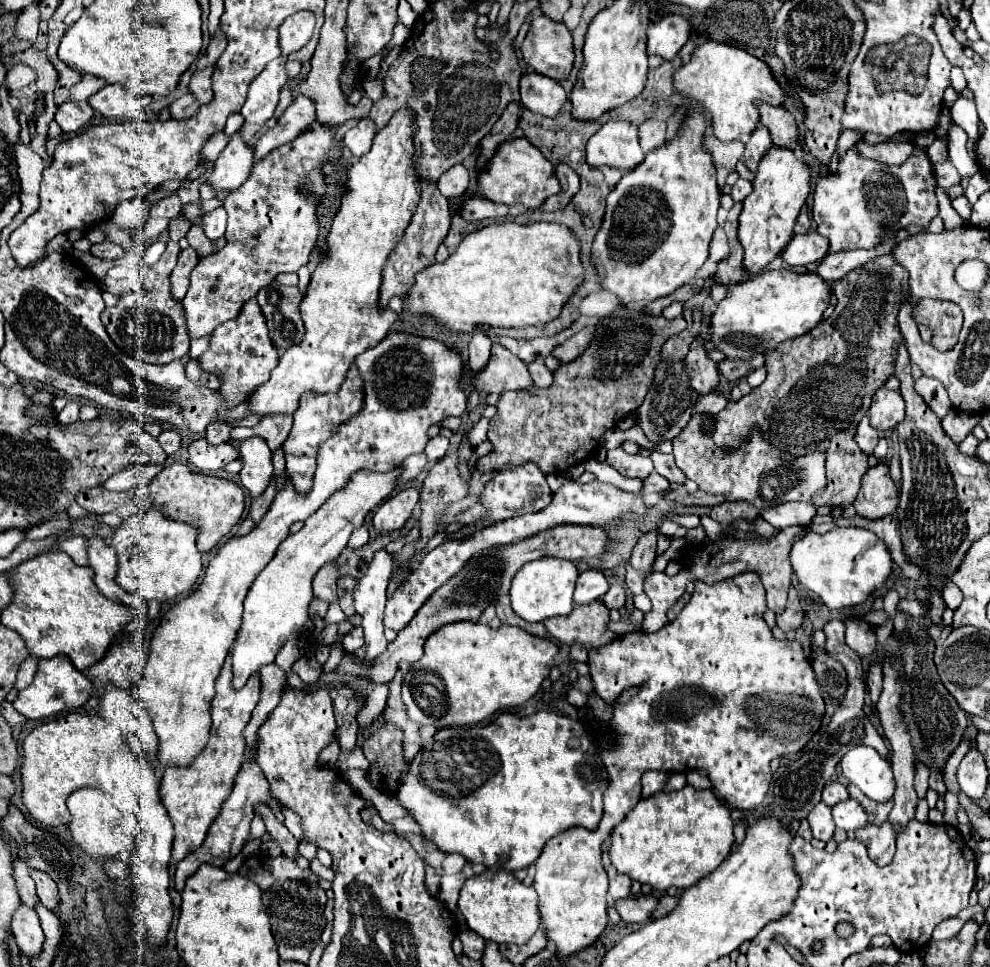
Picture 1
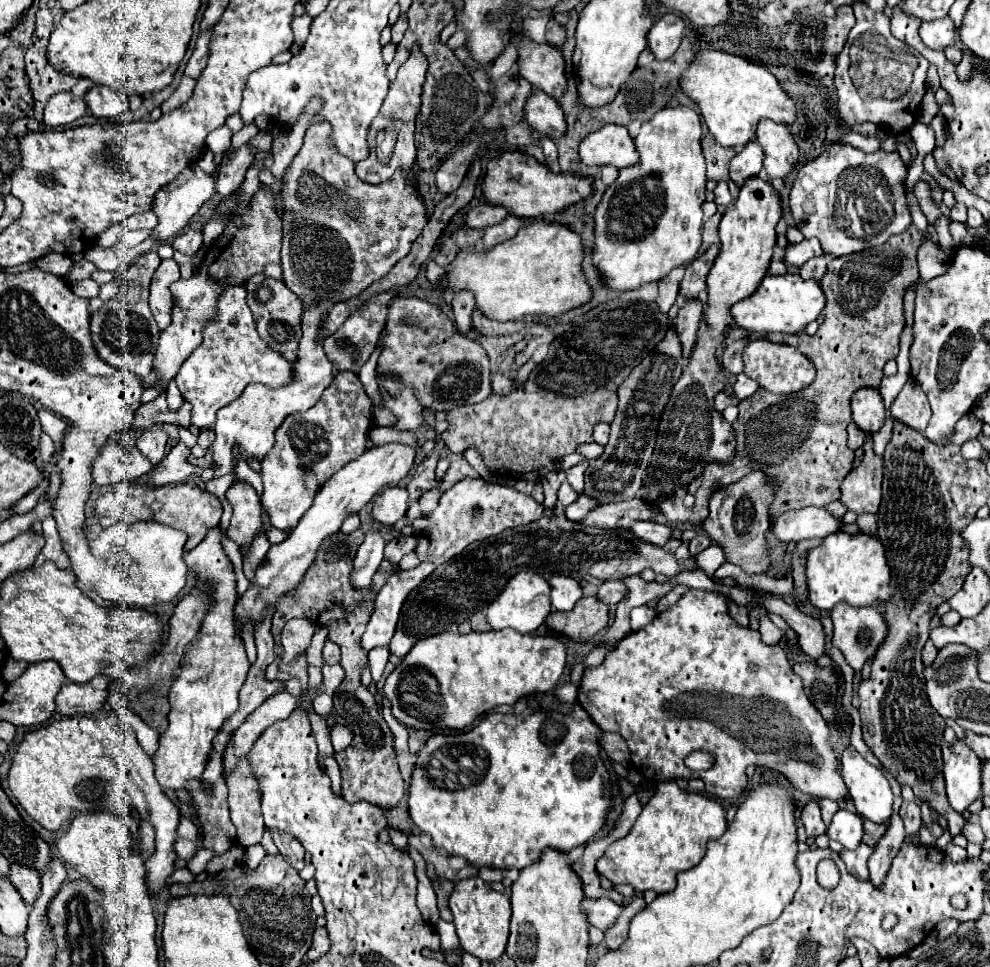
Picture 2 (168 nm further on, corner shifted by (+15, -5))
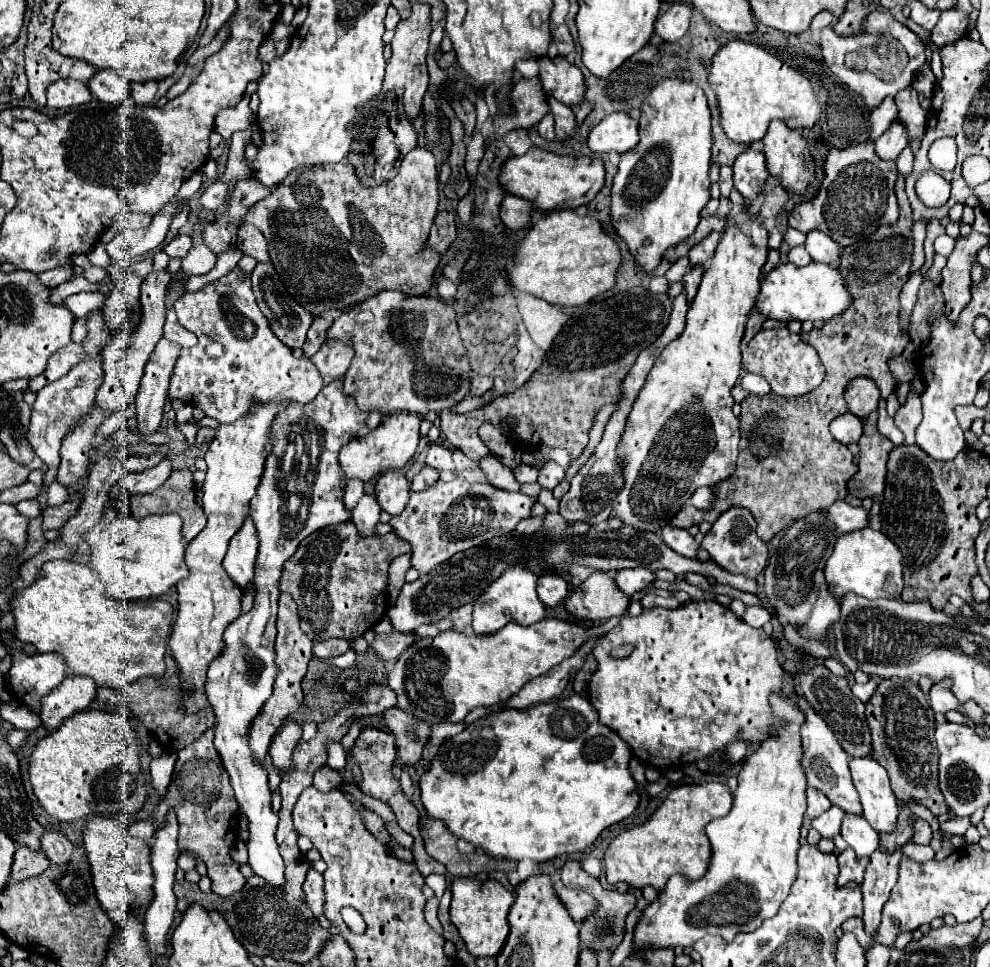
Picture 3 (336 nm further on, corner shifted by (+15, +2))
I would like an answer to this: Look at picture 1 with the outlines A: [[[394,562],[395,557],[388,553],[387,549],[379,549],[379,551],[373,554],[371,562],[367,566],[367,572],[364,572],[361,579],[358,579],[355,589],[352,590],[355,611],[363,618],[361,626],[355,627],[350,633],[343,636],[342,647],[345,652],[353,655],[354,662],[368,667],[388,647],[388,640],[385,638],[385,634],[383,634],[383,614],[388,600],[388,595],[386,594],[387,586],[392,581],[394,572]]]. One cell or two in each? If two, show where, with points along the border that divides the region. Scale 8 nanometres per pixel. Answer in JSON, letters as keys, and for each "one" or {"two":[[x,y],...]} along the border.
{"A":{"two":[[360,626],[363,643],[351,653]]}}

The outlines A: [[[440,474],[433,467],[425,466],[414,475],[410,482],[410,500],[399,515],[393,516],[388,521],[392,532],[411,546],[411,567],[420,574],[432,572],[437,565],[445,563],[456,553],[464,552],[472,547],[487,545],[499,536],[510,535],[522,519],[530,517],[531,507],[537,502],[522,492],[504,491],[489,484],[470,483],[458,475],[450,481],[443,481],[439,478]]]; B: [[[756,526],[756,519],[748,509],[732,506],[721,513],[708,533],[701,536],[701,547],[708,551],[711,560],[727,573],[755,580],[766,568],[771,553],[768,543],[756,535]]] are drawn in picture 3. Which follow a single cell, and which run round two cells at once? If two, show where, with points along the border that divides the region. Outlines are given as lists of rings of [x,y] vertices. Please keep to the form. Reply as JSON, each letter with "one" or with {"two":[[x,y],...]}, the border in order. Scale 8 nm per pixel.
{"A":{"two":[[438,477],[427,487],[411,492]]},"B":"one"}

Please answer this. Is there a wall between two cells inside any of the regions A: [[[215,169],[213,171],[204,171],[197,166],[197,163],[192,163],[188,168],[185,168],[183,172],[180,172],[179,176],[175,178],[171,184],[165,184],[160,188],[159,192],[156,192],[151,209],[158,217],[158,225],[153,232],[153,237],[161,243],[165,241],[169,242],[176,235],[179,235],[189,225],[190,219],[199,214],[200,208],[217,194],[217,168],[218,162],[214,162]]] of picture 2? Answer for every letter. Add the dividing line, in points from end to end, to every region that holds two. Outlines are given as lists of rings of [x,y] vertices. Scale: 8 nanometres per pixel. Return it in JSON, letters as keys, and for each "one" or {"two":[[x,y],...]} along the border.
{"A":"one"}

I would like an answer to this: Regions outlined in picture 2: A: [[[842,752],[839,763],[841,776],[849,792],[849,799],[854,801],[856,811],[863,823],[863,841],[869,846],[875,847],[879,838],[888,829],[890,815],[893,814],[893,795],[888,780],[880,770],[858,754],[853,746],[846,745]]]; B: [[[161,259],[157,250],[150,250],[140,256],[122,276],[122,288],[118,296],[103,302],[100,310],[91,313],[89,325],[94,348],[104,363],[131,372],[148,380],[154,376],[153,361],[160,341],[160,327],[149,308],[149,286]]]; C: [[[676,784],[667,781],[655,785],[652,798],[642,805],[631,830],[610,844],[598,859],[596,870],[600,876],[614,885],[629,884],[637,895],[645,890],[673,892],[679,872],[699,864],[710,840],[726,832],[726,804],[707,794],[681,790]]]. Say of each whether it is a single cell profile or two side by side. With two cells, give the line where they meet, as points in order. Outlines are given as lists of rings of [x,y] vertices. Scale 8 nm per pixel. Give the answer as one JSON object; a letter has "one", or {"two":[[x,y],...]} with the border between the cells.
{"A":{"two":[[860,815],[873,821],[887,822]]},"B":"one","C":"one"}

